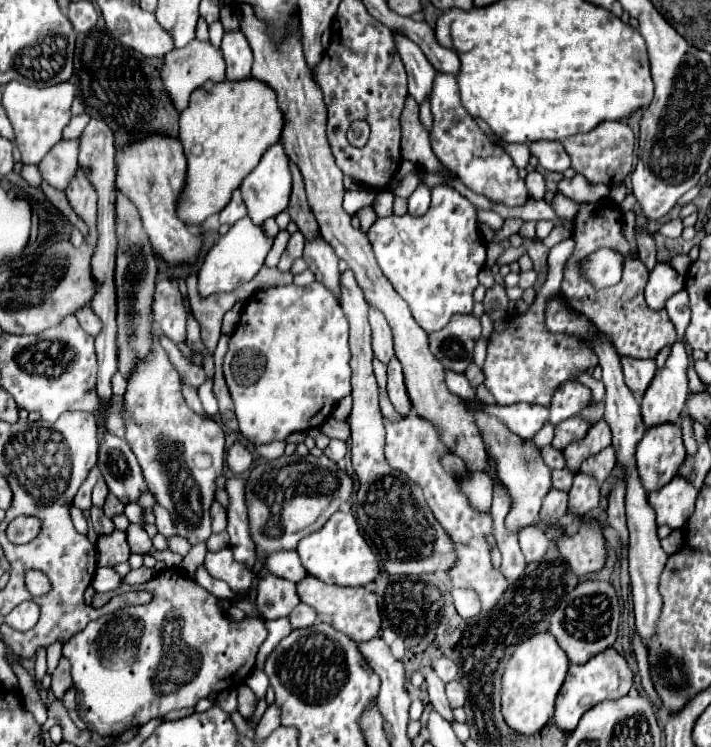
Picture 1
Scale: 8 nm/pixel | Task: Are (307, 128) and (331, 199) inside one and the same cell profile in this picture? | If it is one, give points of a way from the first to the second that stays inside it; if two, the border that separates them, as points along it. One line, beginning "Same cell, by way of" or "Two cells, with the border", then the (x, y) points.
Same cell, by way of (318, 162)

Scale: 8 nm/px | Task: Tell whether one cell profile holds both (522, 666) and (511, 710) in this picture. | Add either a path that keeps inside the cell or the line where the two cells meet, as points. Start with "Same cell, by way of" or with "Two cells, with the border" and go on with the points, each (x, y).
Same cell, by way of (524, 689)

